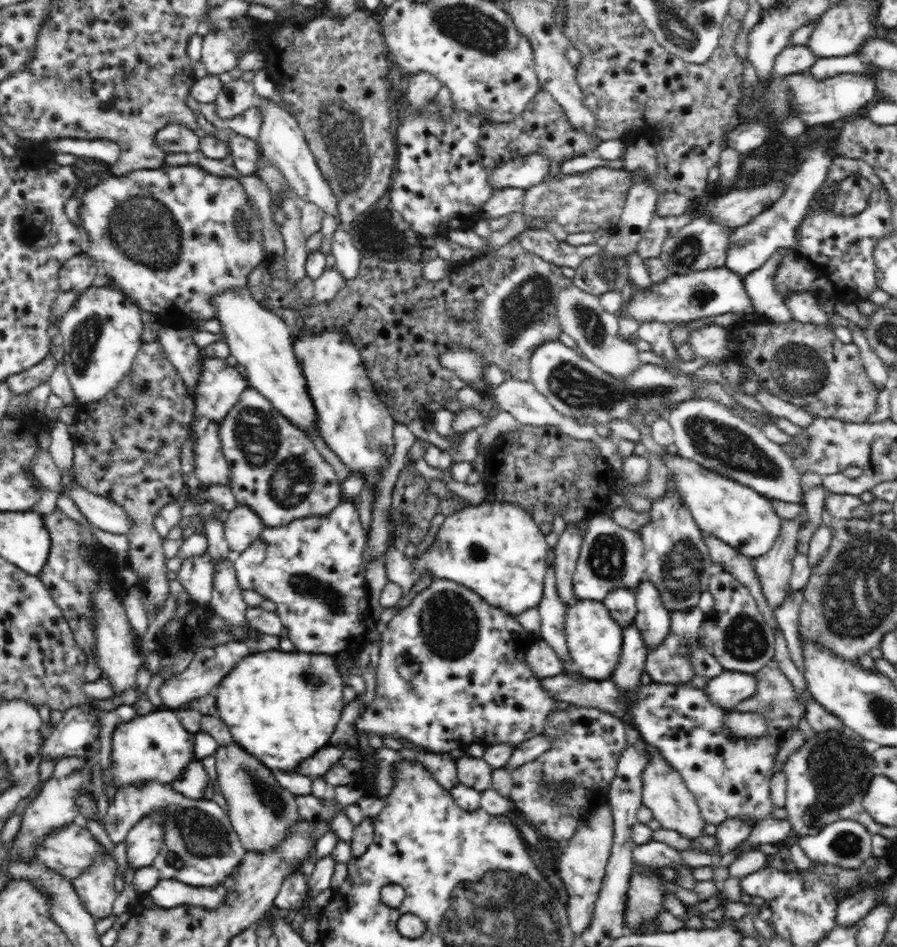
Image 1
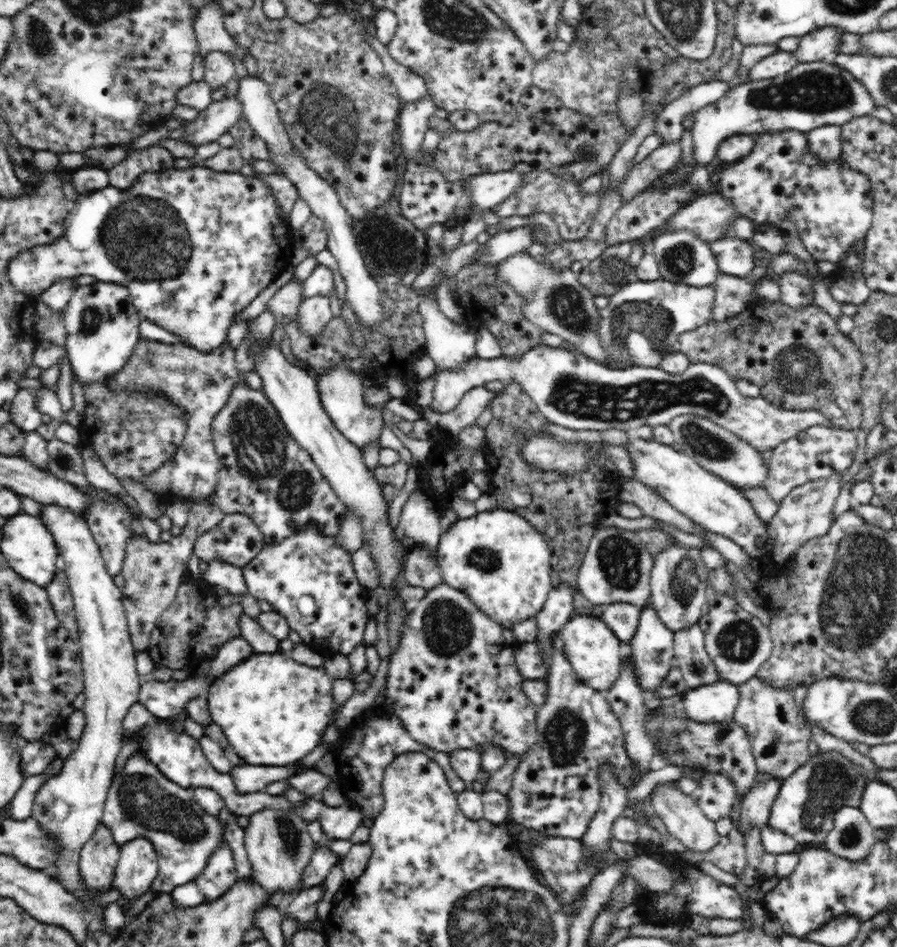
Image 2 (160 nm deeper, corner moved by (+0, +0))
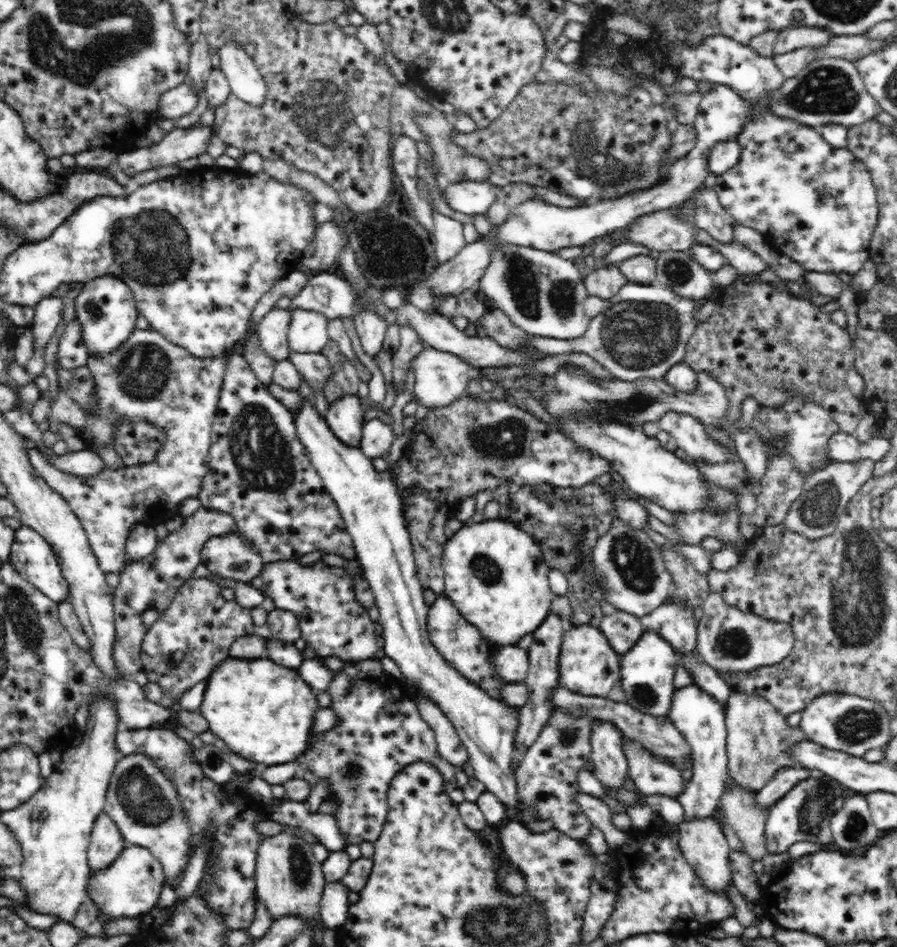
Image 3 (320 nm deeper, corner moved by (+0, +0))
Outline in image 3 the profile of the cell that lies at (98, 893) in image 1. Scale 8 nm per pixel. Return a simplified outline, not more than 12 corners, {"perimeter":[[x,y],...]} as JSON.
{"perimeter":[[108,813],[94,821],[86,856],[90,870],[110,866],[125,849]]}

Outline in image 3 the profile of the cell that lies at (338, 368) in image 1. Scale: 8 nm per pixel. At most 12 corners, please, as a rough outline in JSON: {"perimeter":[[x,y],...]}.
{"perimeter":[[357,396],[322,405],[324,419],[340,442],[358,447],[364,409]]}

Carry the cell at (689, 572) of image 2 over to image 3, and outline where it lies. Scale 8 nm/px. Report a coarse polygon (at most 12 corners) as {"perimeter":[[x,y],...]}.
{"perimeter":[[672,596],[640,617],[678,656],[697,648],[693,608]]}

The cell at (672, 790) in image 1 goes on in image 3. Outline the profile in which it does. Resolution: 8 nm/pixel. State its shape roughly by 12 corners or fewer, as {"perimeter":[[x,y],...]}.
{"perimeter":[[714,817],[682,820],[678,846],[703,886],[727,894],[731,848]]}

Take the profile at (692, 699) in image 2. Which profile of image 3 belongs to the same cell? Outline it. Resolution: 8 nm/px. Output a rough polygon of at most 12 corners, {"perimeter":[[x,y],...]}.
{"perimeter":[[675,690],[670,721],[692,749],[685,820],[712,817],[730,777],[726,707]]}

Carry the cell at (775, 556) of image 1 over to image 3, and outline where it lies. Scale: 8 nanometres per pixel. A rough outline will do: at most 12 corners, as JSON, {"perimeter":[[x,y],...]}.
{"perimeter":[[833,461],[805,480],[782,525],[830,536],[875,461]]}

